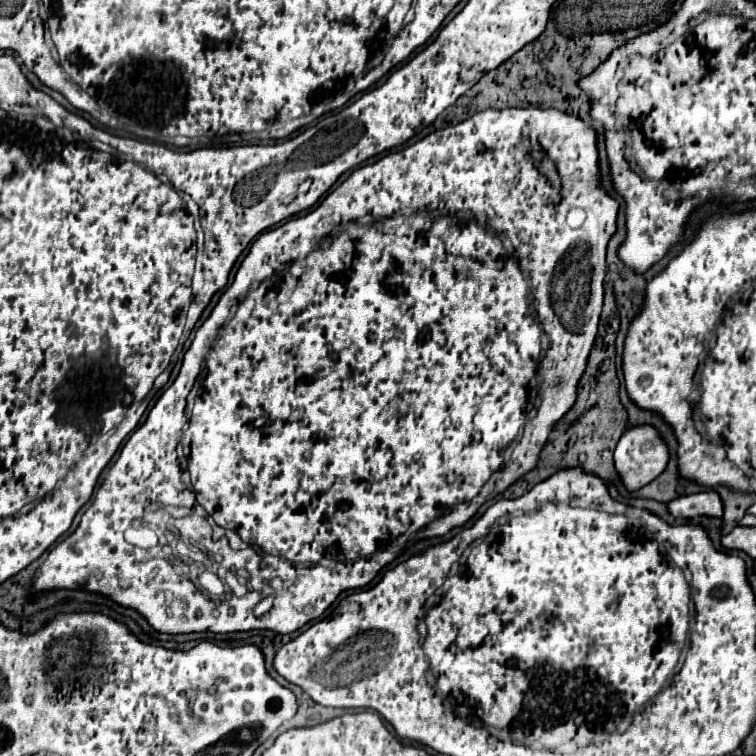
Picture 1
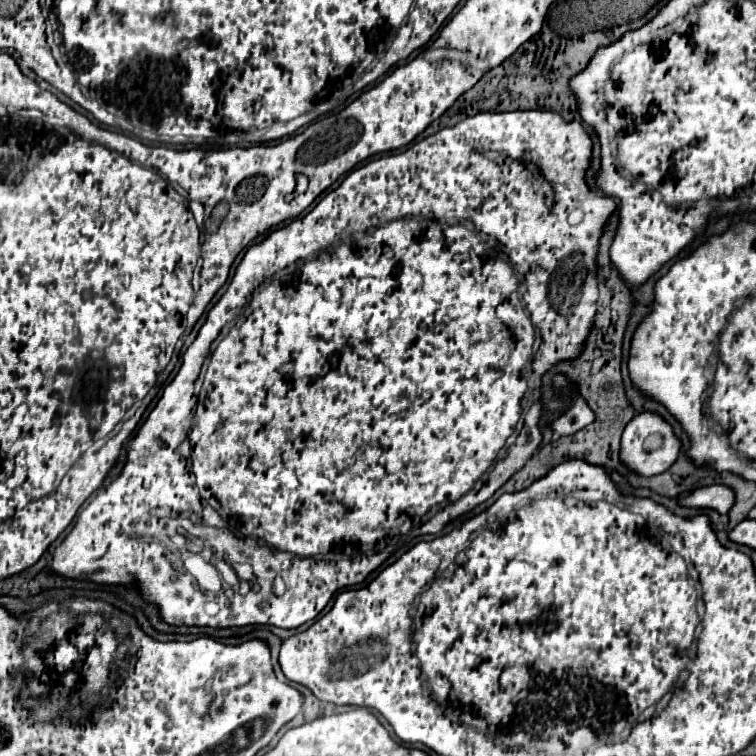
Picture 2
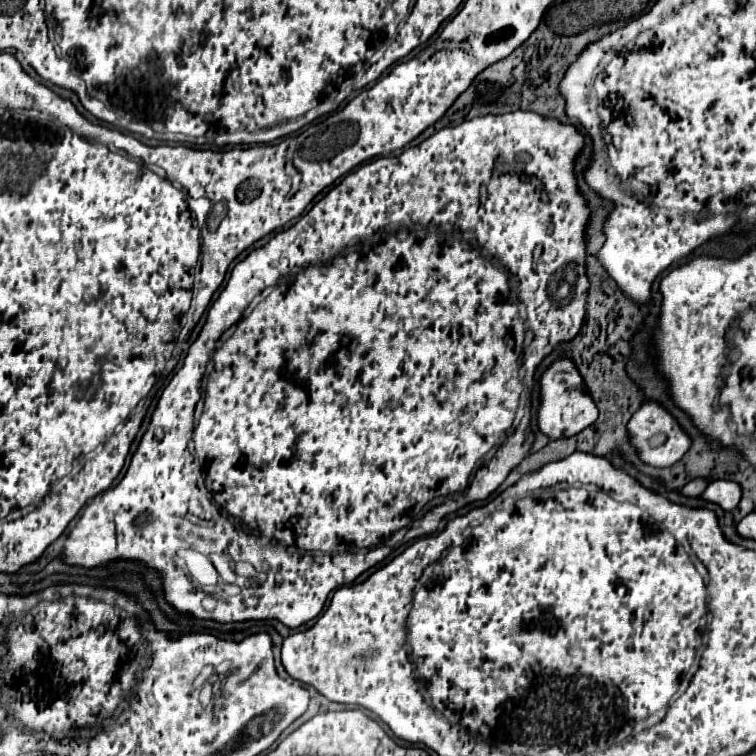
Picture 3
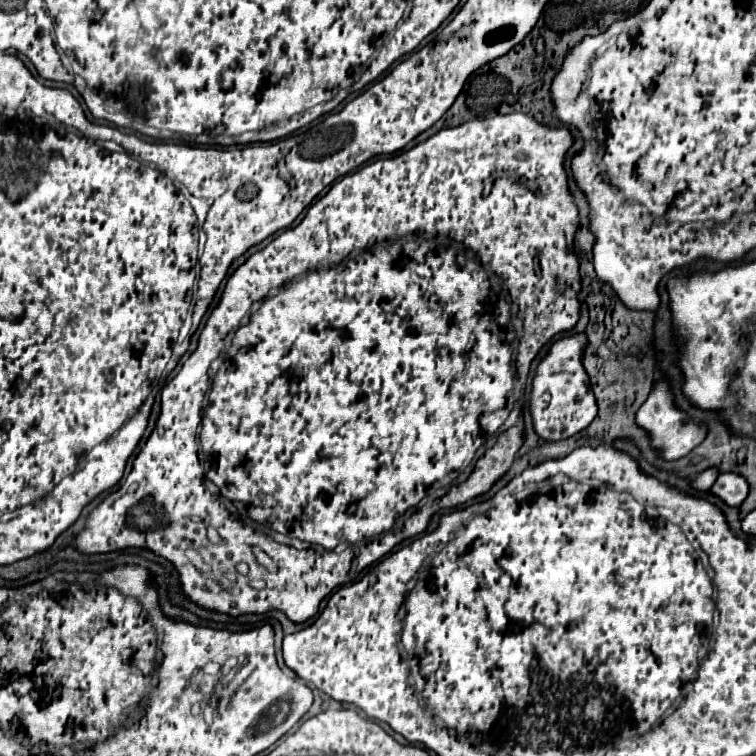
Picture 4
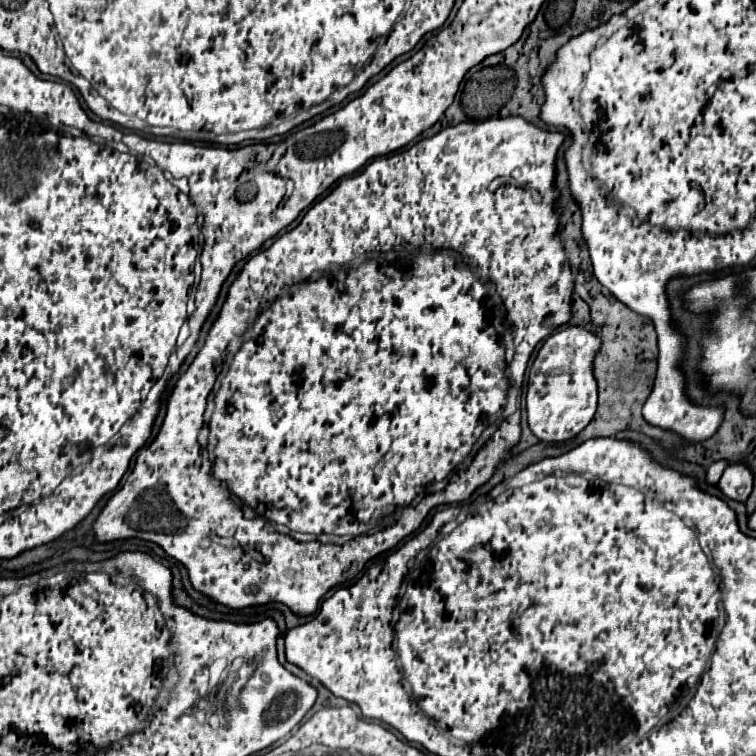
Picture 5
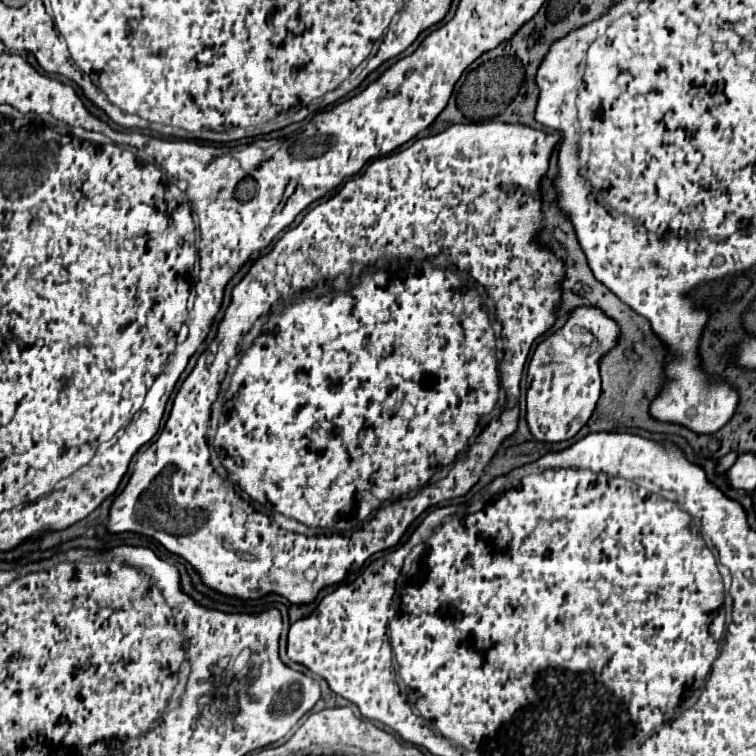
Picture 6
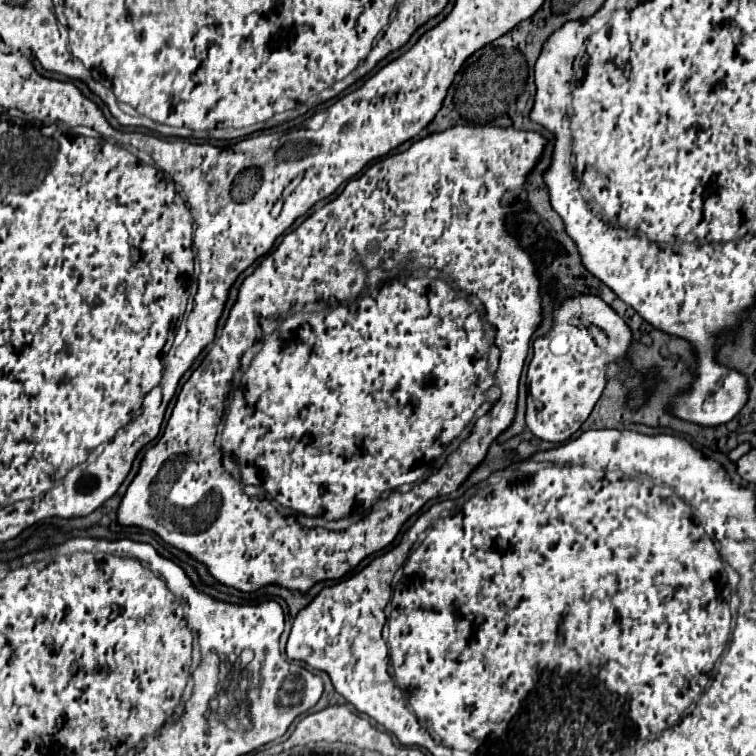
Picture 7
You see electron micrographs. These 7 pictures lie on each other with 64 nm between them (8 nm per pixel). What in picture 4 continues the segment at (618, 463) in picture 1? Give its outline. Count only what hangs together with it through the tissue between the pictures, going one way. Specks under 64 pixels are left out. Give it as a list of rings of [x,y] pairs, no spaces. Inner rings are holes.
[[[658,380],[656,388],[650,392],[648,400],[640,406],[640,410],[636,412],[636,424],[648,432],[650,436],[650,446],[658,452],[658,456],[662,460],[678,460],[682,456],[686,456],[696,444],[700,444],[706,436],[706,428],[696,426],[694,422],[688,420],[686,412],[680,412],[674,402],[672,402],[672,394],[670,388],[664,380]]]

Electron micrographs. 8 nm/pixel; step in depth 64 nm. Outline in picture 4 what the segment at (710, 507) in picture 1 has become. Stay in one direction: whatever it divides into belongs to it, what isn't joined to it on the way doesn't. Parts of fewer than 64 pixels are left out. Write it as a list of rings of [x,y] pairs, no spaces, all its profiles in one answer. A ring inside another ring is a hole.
[[[720,474],[710,492],[728,506],[740,506],[748,496],[748,482],[738,474]]]

